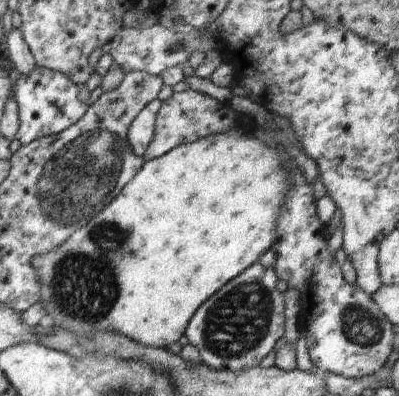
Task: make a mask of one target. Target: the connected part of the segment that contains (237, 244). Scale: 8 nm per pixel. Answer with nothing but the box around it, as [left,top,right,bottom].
[33,128,290,348]

